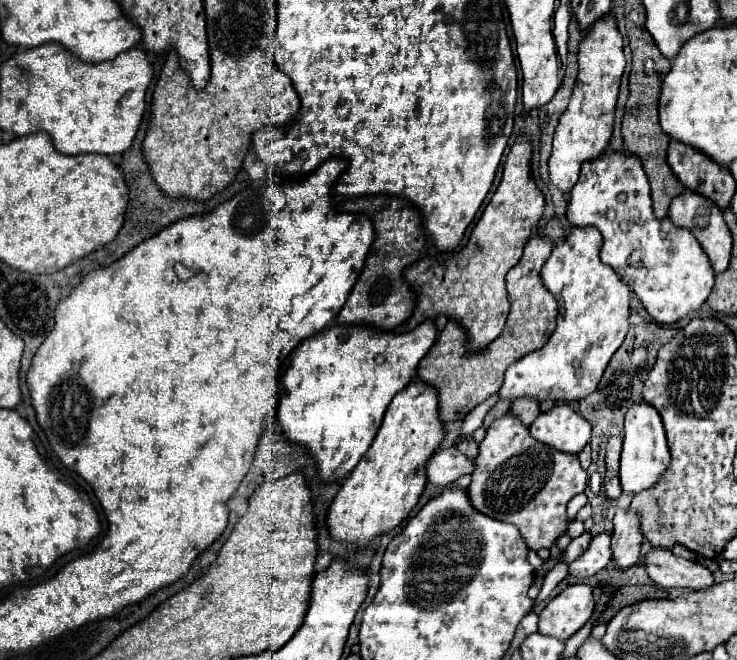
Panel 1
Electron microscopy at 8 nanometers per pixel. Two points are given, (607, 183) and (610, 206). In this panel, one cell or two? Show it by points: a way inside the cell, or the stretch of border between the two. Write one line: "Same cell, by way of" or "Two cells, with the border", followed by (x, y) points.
Same cell, by way of (610, 194)

